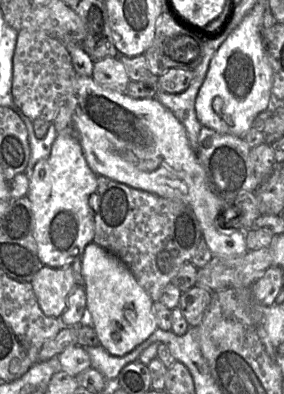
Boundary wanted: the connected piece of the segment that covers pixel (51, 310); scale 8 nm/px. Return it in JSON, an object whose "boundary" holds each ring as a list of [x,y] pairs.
{"boundary":[[[42,266],[30,283],[43,313],[55,318],[61,317],[67,307],[68,296],[77,286],[71,266]]]}

